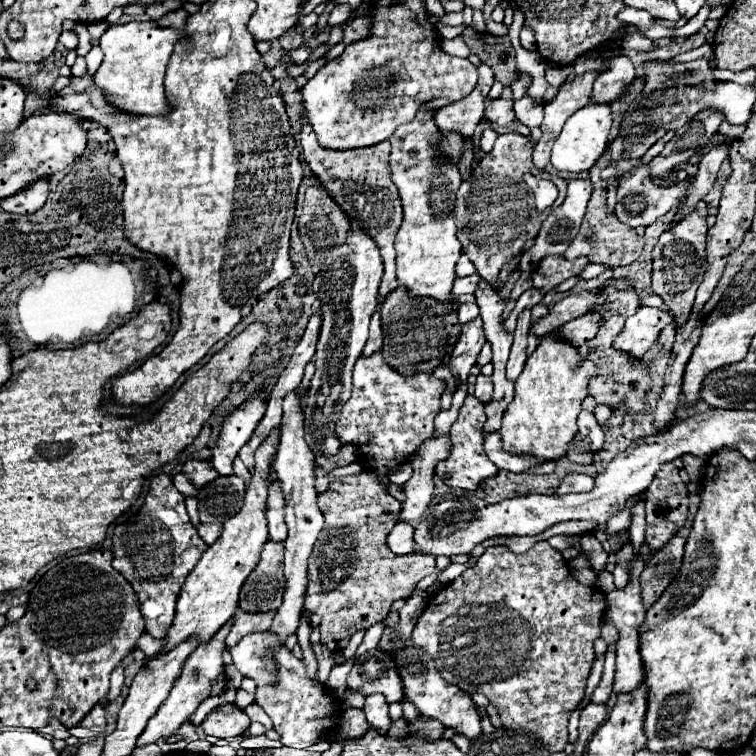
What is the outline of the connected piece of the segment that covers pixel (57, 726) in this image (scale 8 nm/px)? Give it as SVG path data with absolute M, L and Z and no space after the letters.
M51 719L45 727L39 729L39 733L47 735L47 737L53 737L53 739L65 739L65 737L69 737L69 731L63 727L63 723L59 723L59 719Z

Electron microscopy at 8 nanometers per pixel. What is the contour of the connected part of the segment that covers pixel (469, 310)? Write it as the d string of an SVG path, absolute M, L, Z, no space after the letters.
M465 303L465 305L459 307L459 323L461 323L461 325L465 325L465 323L471 321L471 319L475 319L477 315L479 315L477 303Z

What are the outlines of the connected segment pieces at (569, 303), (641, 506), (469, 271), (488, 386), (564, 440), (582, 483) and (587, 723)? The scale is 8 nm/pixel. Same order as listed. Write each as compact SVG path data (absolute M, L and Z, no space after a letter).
M583 291L583 293L571 293L565 299L561 299L559 303L555 303L549 313L537 321L531 323L531 331L535 333L535 337L543 337L553 333L555 329L559 329L561 325L565 325L571 319L577 319L589 311L595 309L595 301L597 295Z
M639 501L633 507L633 523L629 527L629 539L635 543L635 547L641 547L645 541L645 503Z
M461 255L459 261L457 261L457 275L467 277L467 275L473 275L473 273L475 273L475 265L467 259L467 255Z
M479 375L477 377L477 383L475 383L475 397L481 401L481 403L487 403L493 395L493 383L491 383L491 377L485 377L485 375Z
M543 337L533 355L529 355L523 373L515 381L515 399L503 415L503 449L515 455L531 455L545 461L557 461L567 453L577 433L577 415L581 403L589 395L589 379L597 375L597 367L583 361L577 349L555 337Z
M569 473L563 479L563 485L559 485L557 495L567 495L567 493L585 493L591 491L595 485L595 479L589 475L581 475L581 473Z
M589 703L581 711L579 727L599 727L607 717L607 707L603 703Z

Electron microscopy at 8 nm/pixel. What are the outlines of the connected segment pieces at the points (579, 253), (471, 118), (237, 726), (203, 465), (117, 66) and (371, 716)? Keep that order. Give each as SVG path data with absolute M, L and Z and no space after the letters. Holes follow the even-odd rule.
M593 189L593 195L589 199L587 205L587 215L583 219L583 225L579 229L579 235L573 239L573 243L569 245L569 249L565 251L563 257L567 259L577 259L577 257L587 257L589 263L601 263L607 267L623 267L623 265L631 265L643 251L645 241L637 235L637 231L633 227L627 227L625 223L619 223L617 215L613 211L607 209L607 189ZM587 231L595 231L595 241L589 243L585 239Z
M481 63L479 65L479 83L477 83L477 87L465 99L437 109L437 113L435 113L437 127L445 135L459 133L459 135L463 135L463 139L471 139L473 133L475 133L477 123L483 119L485 99L487 99L487 93L491 89L493 81L495 81L495 77L493 77L491 67Z
M221 705L215 711L207 715L207 719L201 723L205 735L231 739L237 735L243 735L243 731L251 725L245 711L241 711L235 705Z
M189 459L183 467L183 473L193 481L195 487L203 487L205 483L211 483L219 473L211 467L209 461L199 461L199 459Z
M131 21L125 25L111 25L101 35L101 49L105 53L105 59L95 73L93 81L95 85L105 93L111 93L115 97L115 105L139 115L165 115L171 111L171 103L165 95L165 69L169 63L169 57L173 53L175 43L179 39L187 39L187 33L183 29L167 29L159 27L155 21Z
M375 693L375 695L369 695L365 699L365 715L367 715L367 721L371 727L375 727L381 735L387 733L389 725L391 725L391 717L389 717L389 705L387 701L383 699L383 695Z

